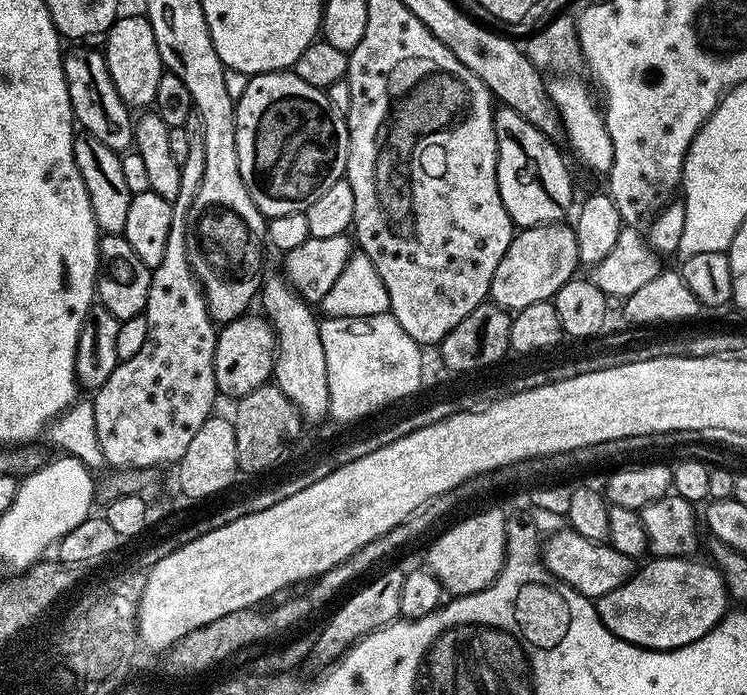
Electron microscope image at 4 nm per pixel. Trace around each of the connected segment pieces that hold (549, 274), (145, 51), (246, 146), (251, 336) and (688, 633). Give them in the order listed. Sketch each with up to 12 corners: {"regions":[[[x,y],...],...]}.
{"regions":[[[571,223],[513,235],[491,303],[552,300],[580,267]],[[143,14],[121,15],[103,40],[114,90],[151,109],[166,69]],[[295,71],[236,101],[238,170],[265,218],[345,179],[348,122]],[[263,315],[219,329],[216,391],[239,398],[273,379],[276,333]],[[657,556],[595,601],[639,648],[698,642],[730,608],[707,559]]]}

